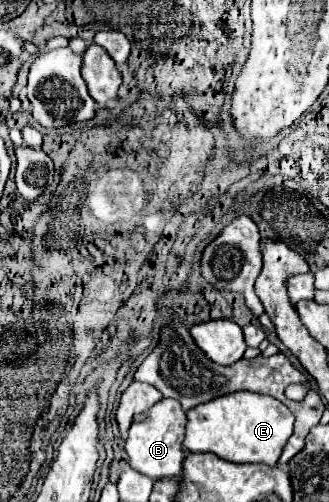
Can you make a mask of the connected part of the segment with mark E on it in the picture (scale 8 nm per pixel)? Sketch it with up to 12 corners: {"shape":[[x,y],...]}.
{"shape":[[239,390],[187,410],[183,444],[275,466],[295,416]]}

